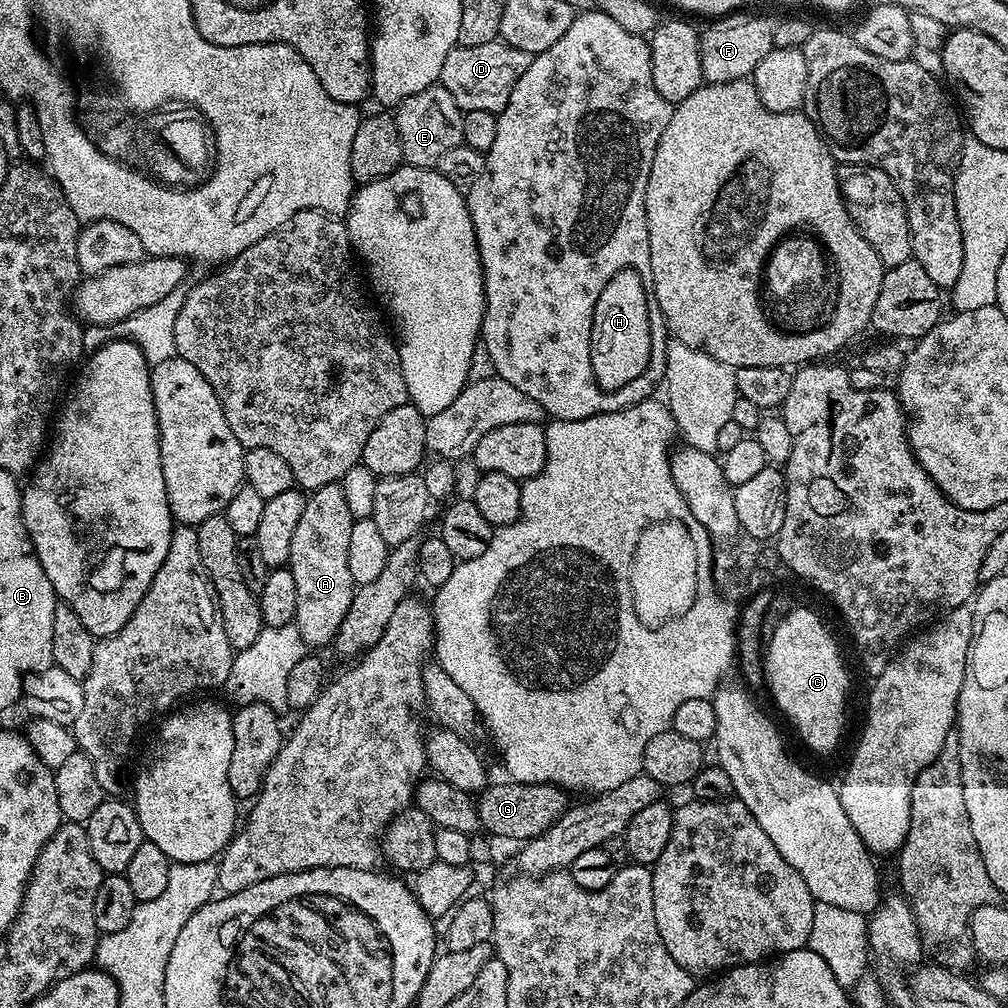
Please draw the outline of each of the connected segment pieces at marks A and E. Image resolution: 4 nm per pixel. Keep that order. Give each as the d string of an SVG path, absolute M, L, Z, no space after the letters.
M339 483L327 484L308 496L306 510L302 510L302 518L298 518L294 538L290 541L290 558L286 566L294 574L298 593L294 623L305 645L312 650L320 650L316 648L335 641L358 587L354 578L350 578L348 558L352 522L346 494L342 494Z
M439 82L431 84L426 90L418 90L418 94L410 94L410 98L395 105L394 119L404 164L413 164L415 168L436 168L444 154L464 143L463 117L464 111L458 102L454 102L454 94L450 94L450 90L446 90Z

